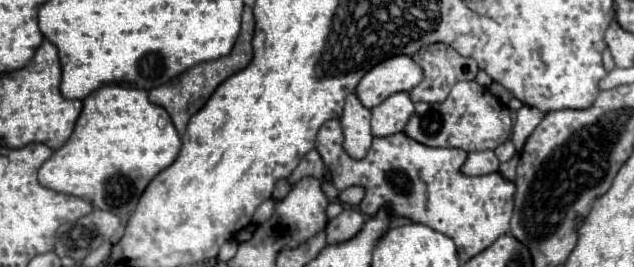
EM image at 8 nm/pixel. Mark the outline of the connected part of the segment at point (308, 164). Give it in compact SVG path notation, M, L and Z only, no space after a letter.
M313 148L297 166L297 170L293 170L293 174L287 178L291 184L297 184L301 178L305 176L313 176L313 178L323 178L325 172L325 164L319 156L319 152Z

